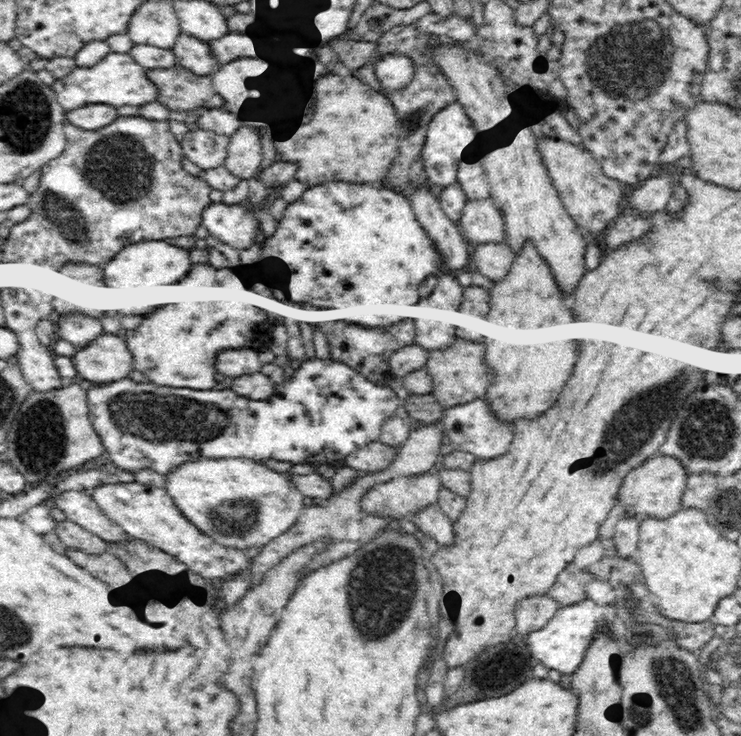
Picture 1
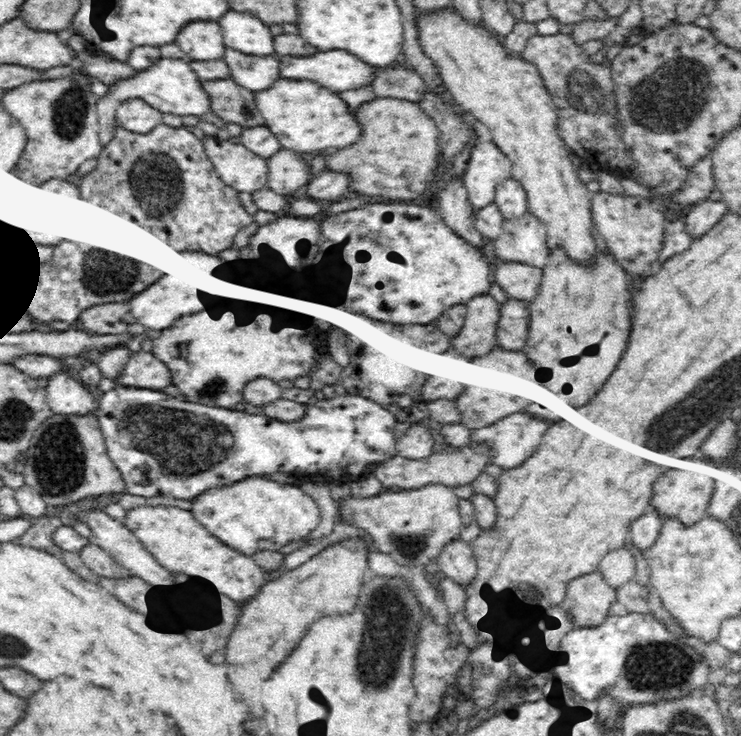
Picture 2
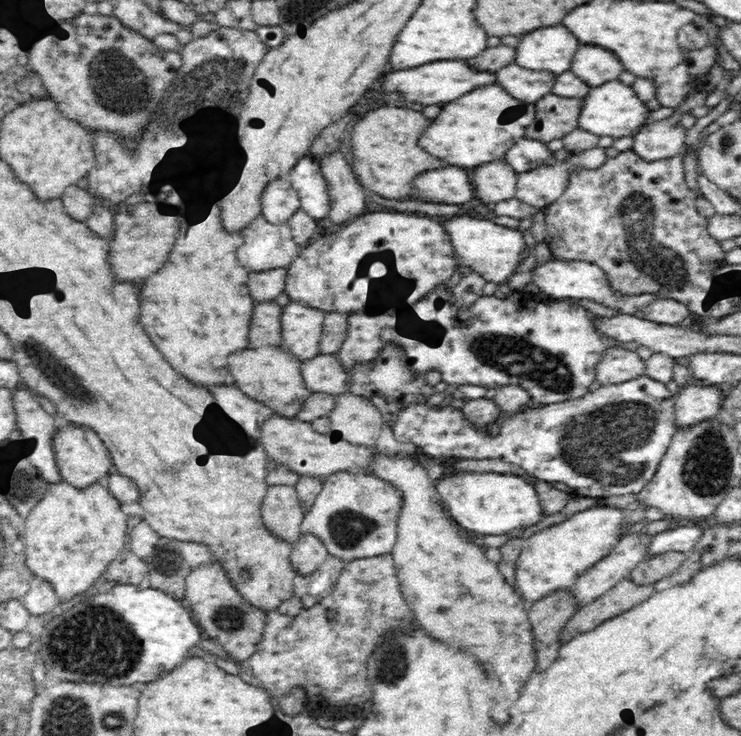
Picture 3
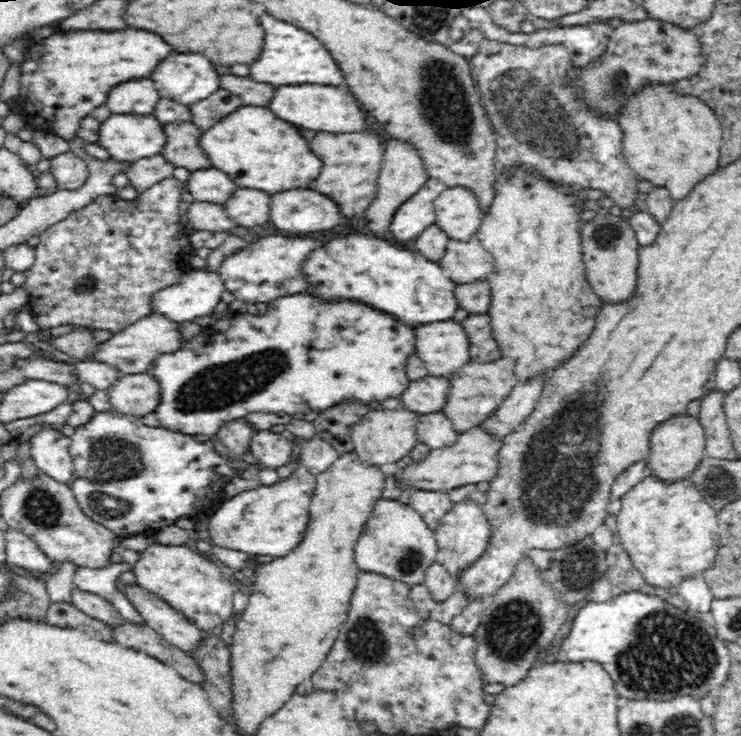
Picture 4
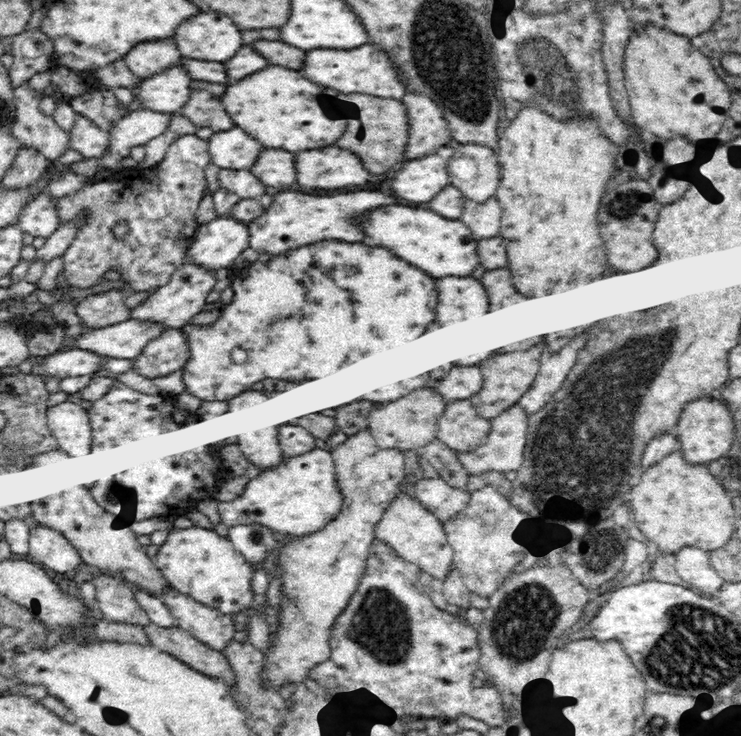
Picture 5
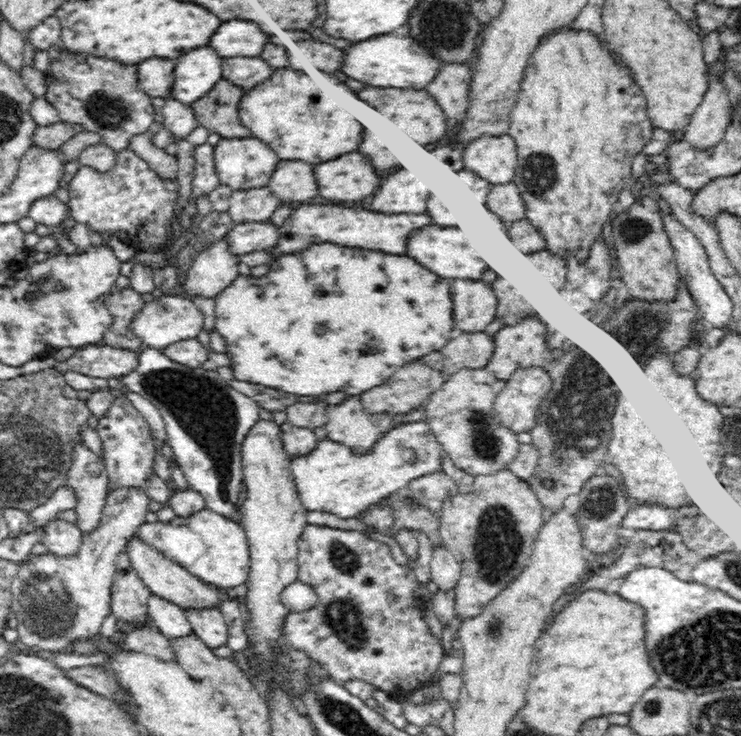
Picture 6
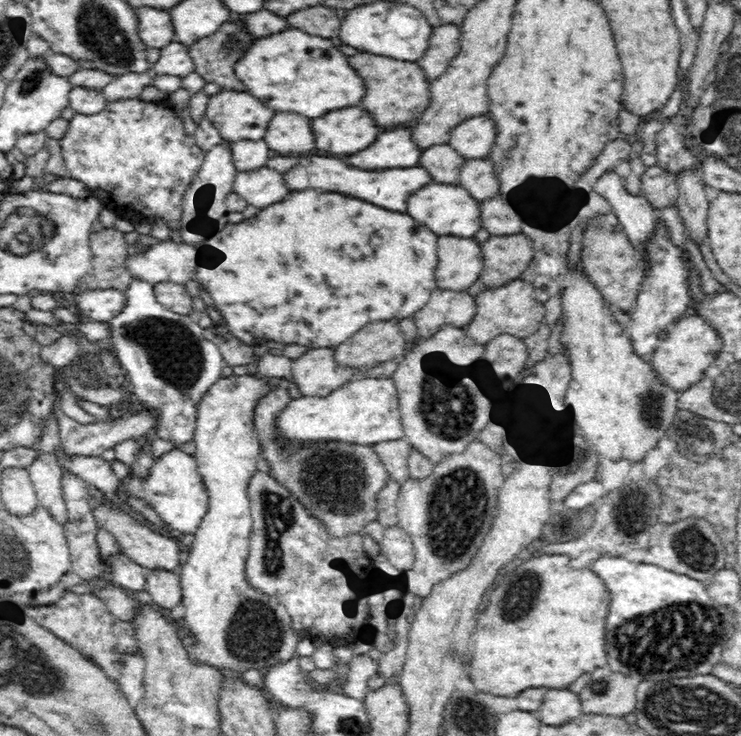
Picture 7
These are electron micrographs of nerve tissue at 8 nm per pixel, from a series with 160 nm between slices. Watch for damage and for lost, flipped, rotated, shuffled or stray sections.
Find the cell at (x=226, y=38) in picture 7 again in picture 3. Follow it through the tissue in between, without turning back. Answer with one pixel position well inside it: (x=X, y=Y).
(x=557, y=117)

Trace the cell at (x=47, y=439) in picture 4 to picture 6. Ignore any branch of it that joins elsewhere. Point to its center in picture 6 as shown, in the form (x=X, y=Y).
(x=87, y=473)

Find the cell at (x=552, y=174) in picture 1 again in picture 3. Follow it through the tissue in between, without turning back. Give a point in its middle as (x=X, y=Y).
(x=144, y=233)

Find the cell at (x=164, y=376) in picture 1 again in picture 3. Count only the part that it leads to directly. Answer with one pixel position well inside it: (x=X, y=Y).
(x=551, y=350)

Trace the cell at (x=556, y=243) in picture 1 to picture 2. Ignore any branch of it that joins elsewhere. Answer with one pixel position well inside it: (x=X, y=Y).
(x=507, y=95)

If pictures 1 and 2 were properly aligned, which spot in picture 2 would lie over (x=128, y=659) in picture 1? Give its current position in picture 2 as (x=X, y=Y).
(x=139, y=680)

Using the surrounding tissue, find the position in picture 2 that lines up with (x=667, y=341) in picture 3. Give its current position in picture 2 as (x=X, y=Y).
(x=108, y=344)

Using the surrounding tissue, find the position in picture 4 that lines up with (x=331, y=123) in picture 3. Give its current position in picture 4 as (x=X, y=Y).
(x=399, y=143)

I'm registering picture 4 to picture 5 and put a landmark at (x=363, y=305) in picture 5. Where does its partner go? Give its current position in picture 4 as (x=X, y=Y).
(x=350, y=347)

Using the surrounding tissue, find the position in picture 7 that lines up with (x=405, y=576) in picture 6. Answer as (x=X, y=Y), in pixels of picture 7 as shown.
(x=358, y=539)

